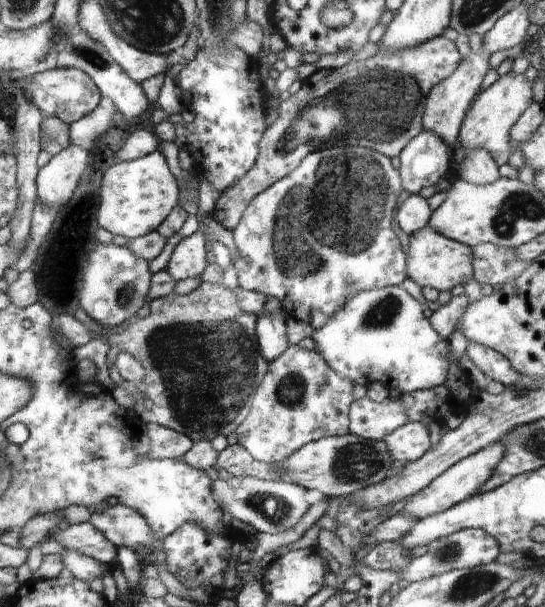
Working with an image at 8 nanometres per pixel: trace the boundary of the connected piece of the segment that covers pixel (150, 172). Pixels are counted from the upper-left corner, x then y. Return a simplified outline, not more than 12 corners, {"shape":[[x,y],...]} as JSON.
{"shape":[[159,149],[102,179],[98,227],[156,231],[180,189]]}

